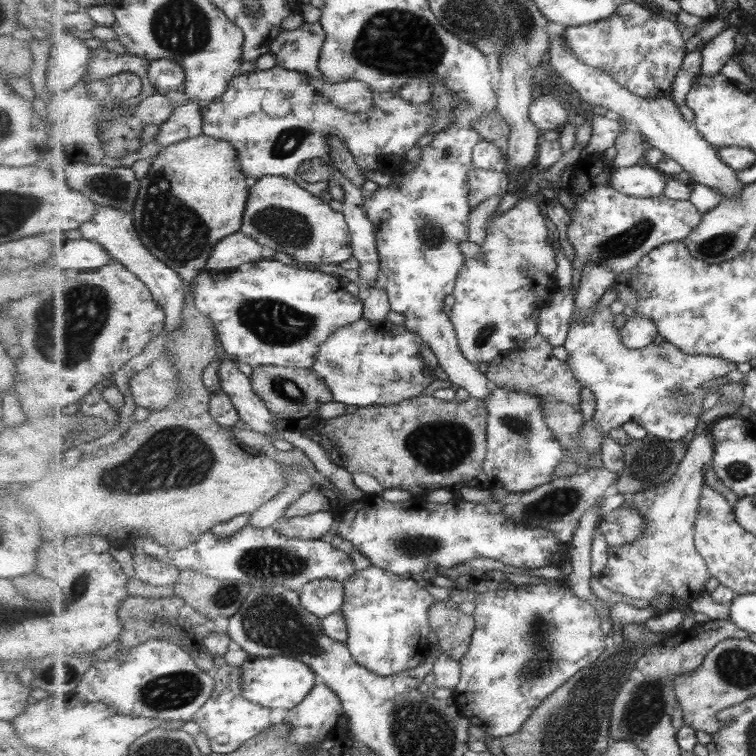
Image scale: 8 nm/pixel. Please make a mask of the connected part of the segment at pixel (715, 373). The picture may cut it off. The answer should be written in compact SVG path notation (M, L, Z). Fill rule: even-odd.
M609 306L600 308L598 312L590 312L586 318L572 318L570 334L568 335L565 349L569 351L567 361L571 371L574 372L583 387L595 394L596 407L593 419L586 422L583 427L581 439L582 456L592 450L600 450L601 441L611 429L621 427L625 422L636 422L642 426L648 434L671 441L690 439L693 430L699 426L701 414L703 414L703 402L708 391L703 384L726 377L729 372L738 370L735 362L729 362L721 357L711 355L690 355L665 341L661 344L651 344L641 350L632 350L624 344L622 328L615 326L615 314Z

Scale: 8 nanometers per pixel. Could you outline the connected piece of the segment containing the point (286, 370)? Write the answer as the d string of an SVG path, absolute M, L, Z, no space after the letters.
M267 365L253 370L250 378L255 394L261 396L267 407L275 413L277 427L281 427L281 430L301 432L311 428L313 423L322 420L318 412L319 407L334 400L329 386L313 369Z

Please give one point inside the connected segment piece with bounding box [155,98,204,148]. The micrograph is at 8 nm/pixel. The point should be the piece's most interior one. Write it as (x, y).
(187, 121)

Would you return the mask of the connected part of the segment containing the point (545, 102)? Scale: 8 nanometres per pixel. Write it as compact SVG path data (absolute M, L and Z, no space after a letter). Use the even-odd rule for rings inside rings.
M555 93L535 97L529 115L541 132L562 130L571 118L571 112L563 106L563 101Z

